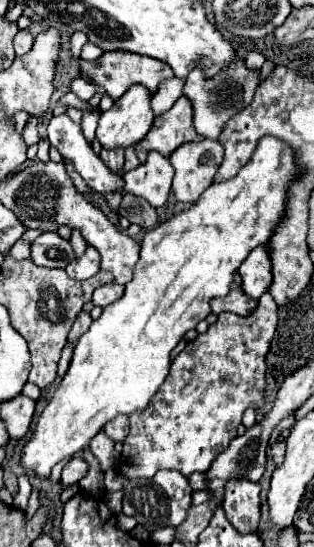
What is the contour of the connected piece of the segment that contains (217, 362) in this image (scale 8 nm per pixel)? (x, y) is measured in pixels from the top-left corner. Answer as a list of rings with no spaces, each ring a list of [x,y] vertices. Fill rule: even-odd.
[[[267,291],[260,299],[254,314],[242,318],[238,314],[224,312],[208,332],[198,334],[186,348],[174,358],[162,390],[154,394],[146,410],[130,414],[130,434],[124,440],[124,452],[120,456],[118,470],[126,478],[152,478],[162,468],[174,468],[184,476],[194,472],[206,472],[214,458],[228,448],[230,440],[238,436],[238,426],[246,408],[260,410],[264,406],[266,388],[266,354],[278,326],[278,306]]]

